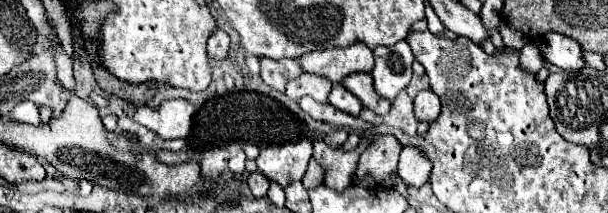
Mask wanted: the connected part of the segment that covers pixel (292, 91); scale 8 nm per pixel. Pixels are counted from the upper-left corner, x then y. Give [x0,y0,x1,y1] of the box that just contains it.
[286,73,332,103]

